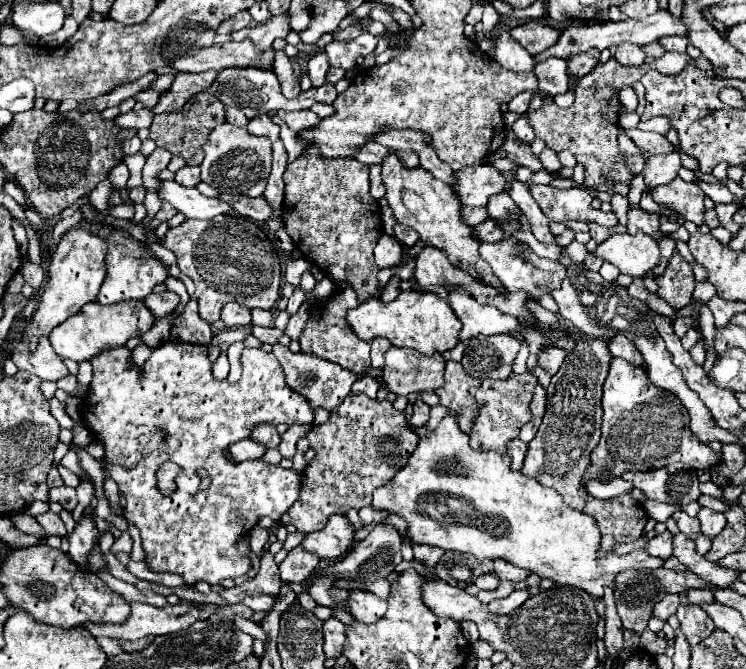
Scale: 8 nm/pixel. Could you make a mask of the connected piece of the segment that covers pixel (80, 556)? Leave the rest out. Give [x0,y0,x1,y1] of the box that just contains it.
[68,514,98,566]

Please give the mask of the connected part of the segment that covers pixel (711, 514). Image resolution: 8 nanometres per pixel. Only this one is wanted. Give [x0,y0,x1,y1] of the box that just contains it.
[696,508,726,538]

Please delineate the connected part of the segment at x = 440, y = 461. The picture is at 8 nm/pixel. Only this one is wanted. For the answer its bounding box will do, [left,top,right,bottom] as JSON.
[372,416,664,598]

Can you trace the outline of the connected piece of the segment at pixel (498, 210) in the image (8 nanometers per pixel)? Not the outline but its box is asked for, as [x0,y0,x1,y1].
[488,192,520,234]

